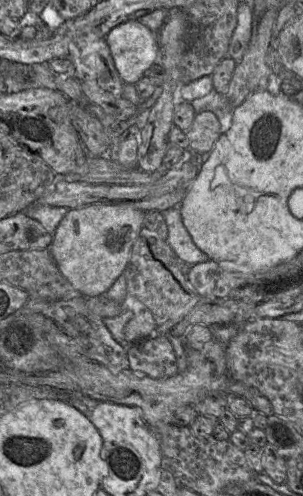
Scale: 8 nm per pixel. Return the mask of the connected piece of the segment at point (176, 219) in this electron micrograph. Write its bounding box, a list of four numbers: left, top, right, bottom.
[162,206,209,265]

